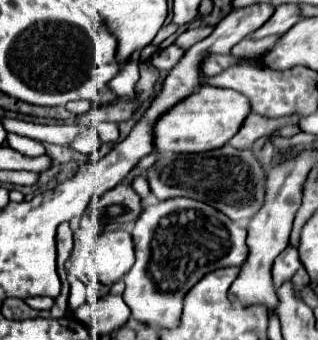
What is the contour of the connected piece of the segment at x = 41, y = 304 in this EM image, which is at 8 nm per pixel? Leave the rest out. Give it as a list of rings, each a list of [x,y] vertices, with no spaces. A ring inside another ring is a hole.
[[[36,296],[36,298],[28,298],[26,304],[34,310],[50,310],[54,306],[54,298],[48,296]]]

